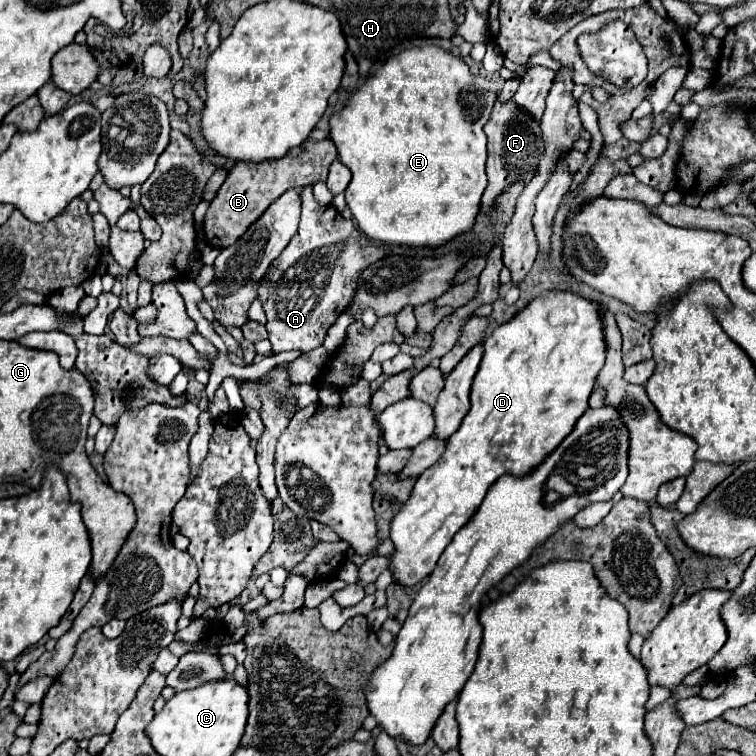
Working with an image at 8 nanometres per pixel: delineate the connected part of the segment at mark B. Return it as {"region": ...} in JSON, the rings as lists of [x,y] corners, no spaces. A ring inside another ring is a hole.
{"region":[[[330,139],[312,143],[306,141],[304,153],[296,157],[282,159],[266,159],[266,163],[236,163],[230,171],[216,197],[210,203],[204,221],[204,235],[212,247],[224,249],[232,245],[266,209],[272,201],[276,201],[286,189],[296,185],[314,185],[316,181],[326,181],[330,163],[338,157],[338,151]]]}

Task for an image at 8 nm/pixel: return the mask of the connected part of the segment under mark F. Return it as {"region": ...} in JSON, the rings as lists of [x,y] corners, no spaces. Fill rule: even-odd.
{"region":[[[510,99],[506,103],[496,101],[492,115],[484,125],[484,133],[488,135],[488,187],[482,197],[482,211],[484,215],[490,215],[494,211],[498,195],[504,189],[508,189],[516,181],[530,181],[534,177],[542,155],[542,129],[530,113],[526,113]]]}

